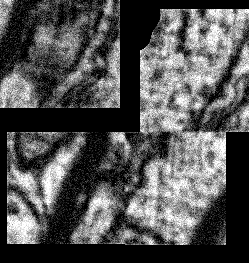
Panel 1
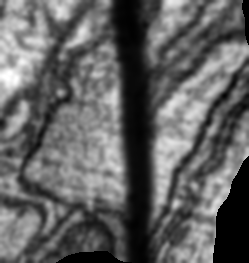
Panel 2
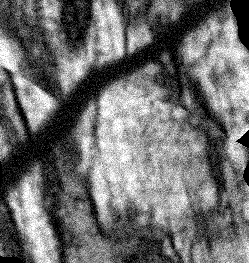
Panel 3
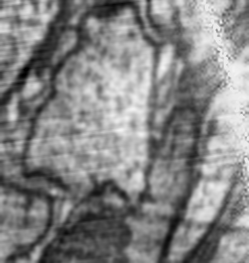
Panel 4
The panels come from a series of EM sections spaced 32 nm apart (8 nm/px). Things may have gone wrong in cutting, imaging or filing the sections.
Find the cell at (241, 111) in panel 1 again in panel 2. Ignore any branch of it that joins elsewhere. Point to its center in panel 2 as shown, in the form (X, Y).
(89, 153)

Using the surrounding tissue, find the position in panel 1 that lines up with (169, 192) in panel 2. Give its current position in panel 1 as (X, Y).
(75, 61)

